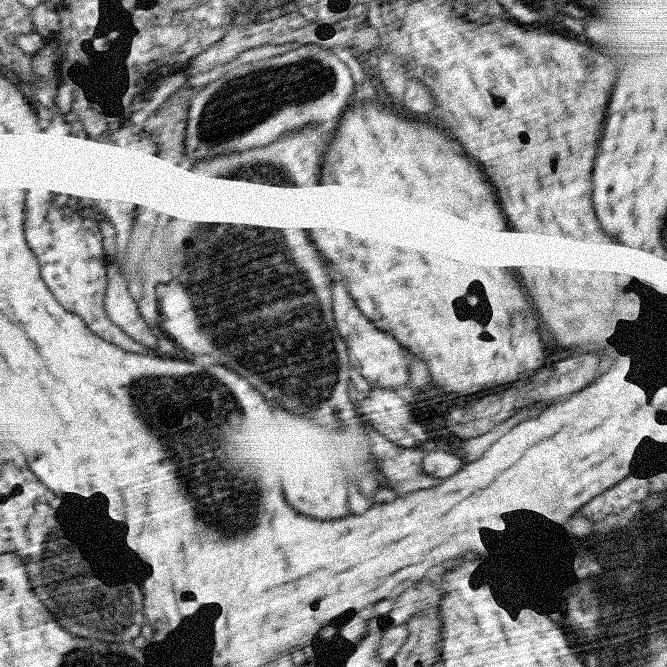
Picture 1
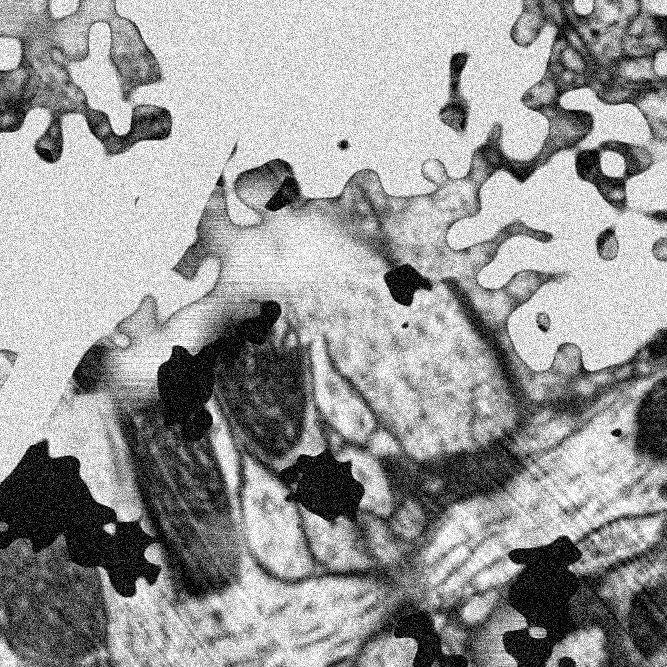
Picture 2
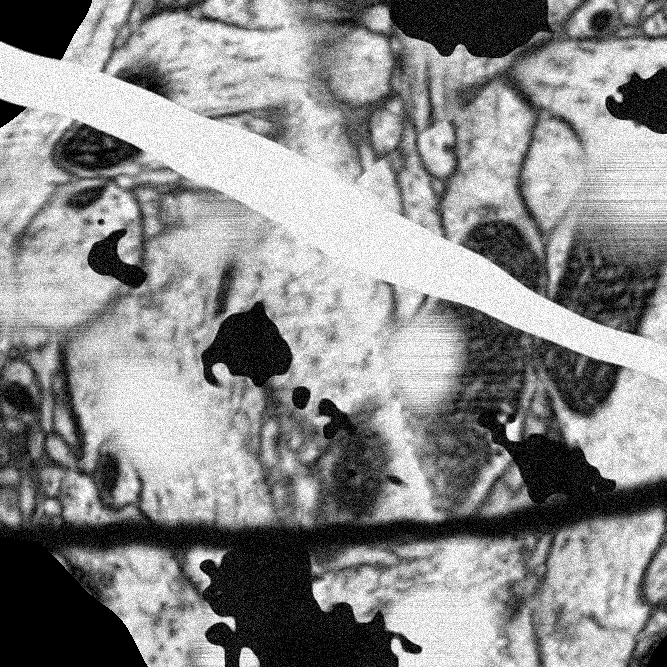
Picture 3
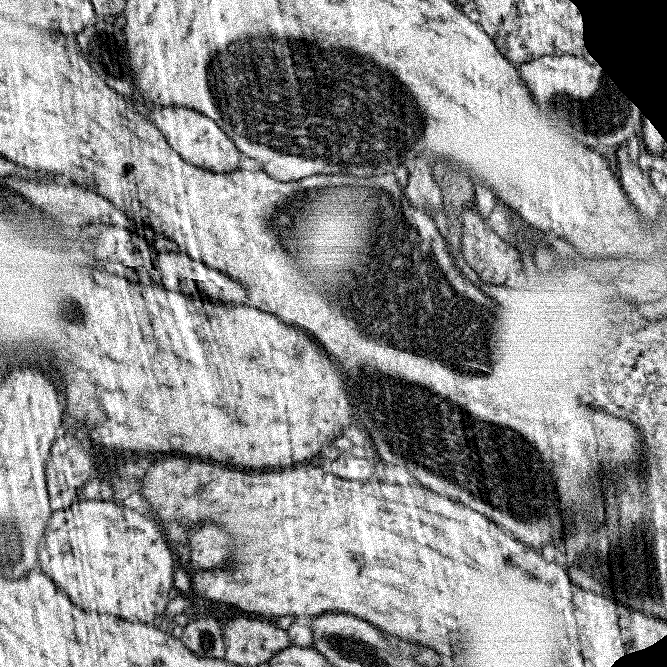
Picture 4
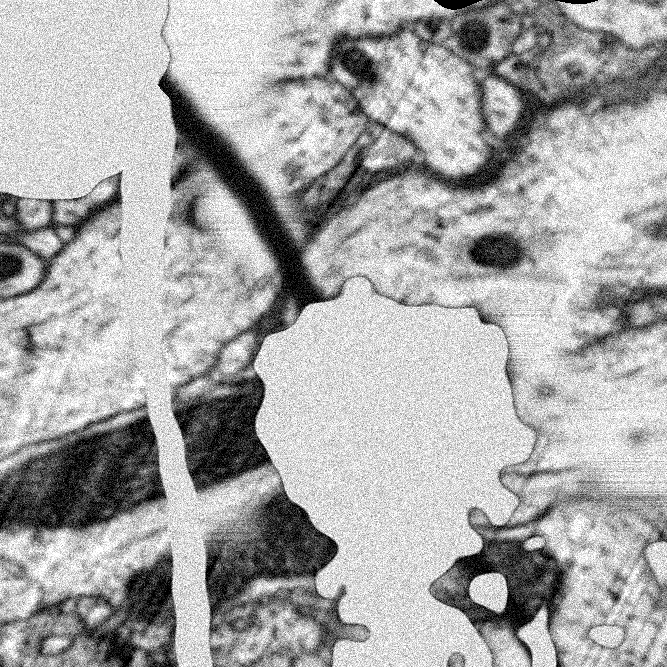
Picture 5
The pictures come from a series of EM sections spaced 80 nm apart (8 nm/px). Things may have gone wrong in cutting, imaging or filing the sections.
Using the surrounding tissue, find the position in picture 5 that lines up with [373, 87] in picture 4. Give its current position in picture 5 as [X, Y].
[459, 601]

